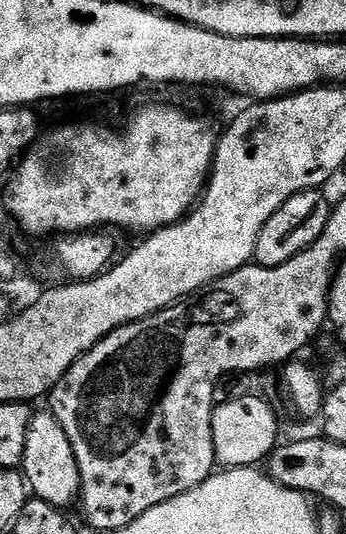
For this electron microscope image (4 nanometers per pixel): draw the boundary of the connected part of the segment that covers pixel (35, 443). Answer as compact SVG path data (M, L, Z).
M50 412L32 413L31 422L25 436L25 456L21 473L36 498L45 500L50 506L67 508L71 501L80 497L79 469L69 444L69 436L61 428L59 421Z

